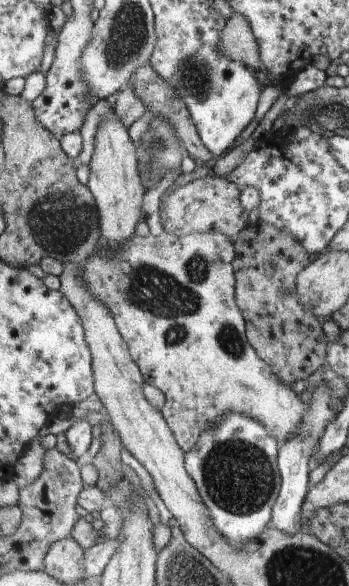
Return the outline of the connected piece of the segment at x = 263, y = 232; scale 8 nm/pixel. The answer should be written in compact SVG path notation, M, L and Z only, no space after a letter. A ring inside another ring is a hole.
M259 220L248 225L239 234L234 243L237 255L234 258L236 276L236 301L246 317L247 336L253 348L267 364L271 364L271 332L273 332L273 370L280 379L289 384L298 380L307 380L313 372L325 367L328 363L328 351L331 345L327 341L323 319L310 311L298 296L298 276L306 266L309 266L314 256L295 236L271 223Z

